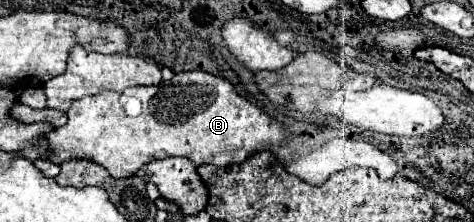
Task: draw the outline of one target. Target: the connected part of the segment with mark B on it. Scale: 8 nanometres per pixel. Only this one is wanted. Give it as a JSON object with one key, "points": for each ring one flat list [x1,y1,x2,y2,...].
{"points":[[201,70,179,72,171,80,161,82,157,86,131,86,123,92,109,90,105,94,81,98,71,104,71,108,67,110,67,116,69,120,65,126,53,128,47,134,33,138,17,154,29,160,45,158,53,164,61,164,71,158,93,160,101,164,111,176,129,178,129,176,135,176,135,172,147,162,169,158,169,156,185,156,195,166,241,164,245,162,249,154,257,152,257,148,267,146,267,144,281,144,287,136,281,124,271,120,255,104,241,98,227,80,201,72]]}

